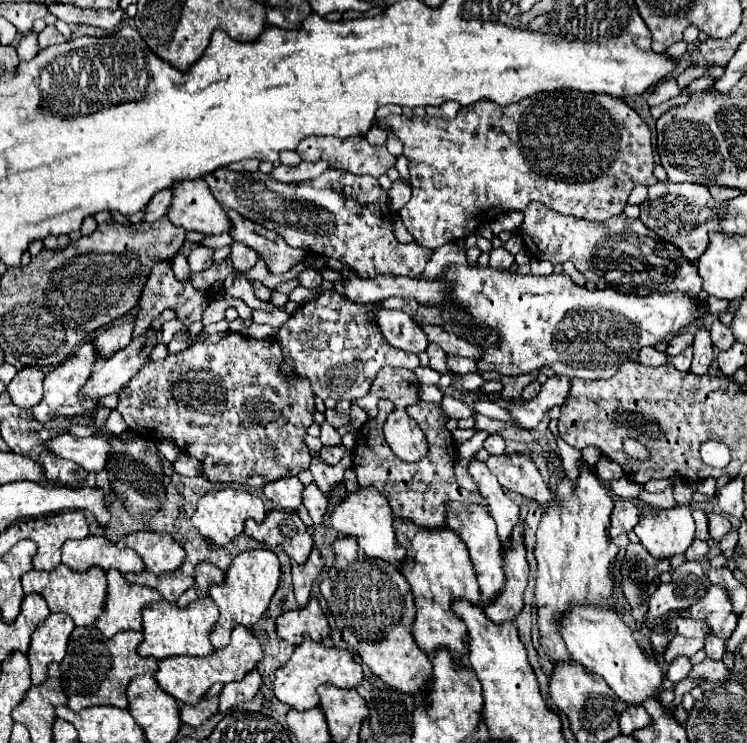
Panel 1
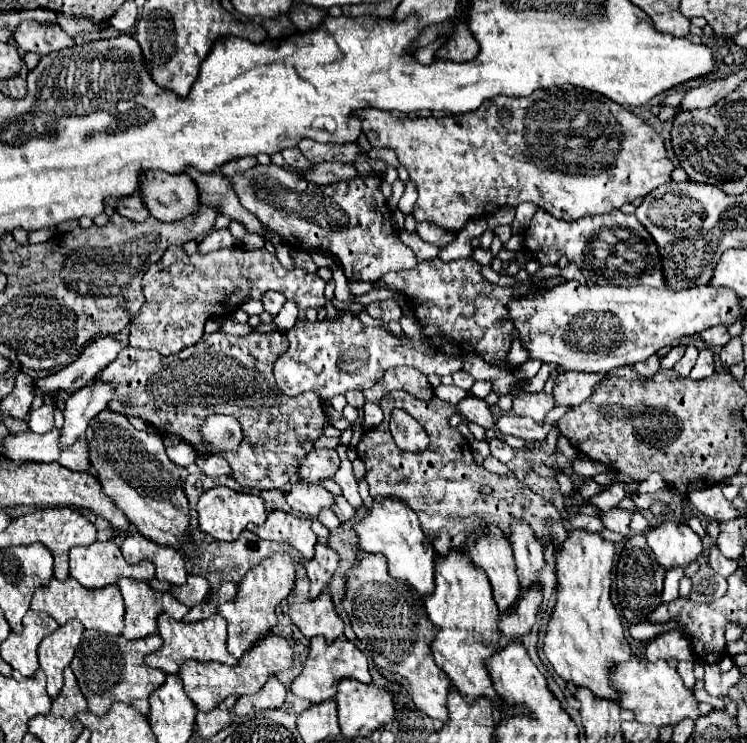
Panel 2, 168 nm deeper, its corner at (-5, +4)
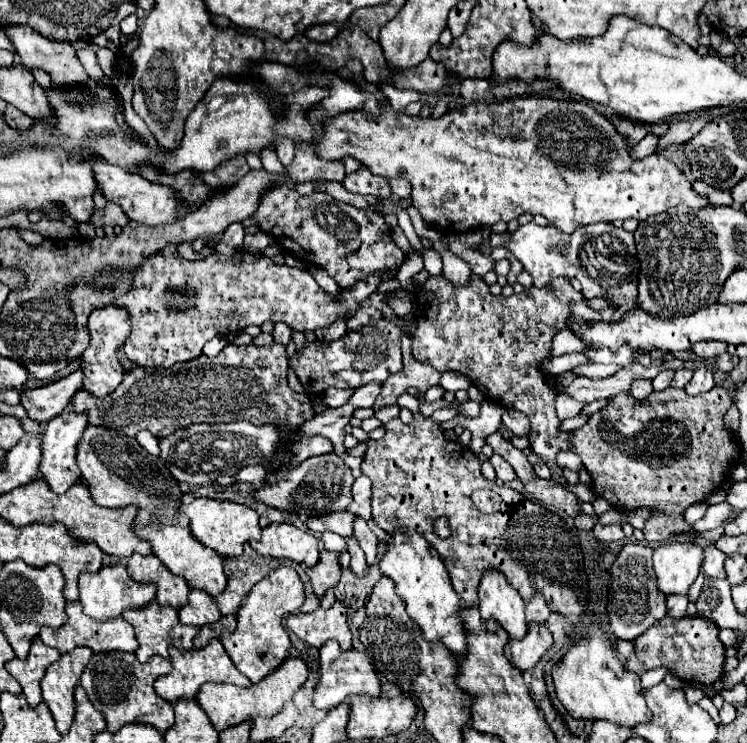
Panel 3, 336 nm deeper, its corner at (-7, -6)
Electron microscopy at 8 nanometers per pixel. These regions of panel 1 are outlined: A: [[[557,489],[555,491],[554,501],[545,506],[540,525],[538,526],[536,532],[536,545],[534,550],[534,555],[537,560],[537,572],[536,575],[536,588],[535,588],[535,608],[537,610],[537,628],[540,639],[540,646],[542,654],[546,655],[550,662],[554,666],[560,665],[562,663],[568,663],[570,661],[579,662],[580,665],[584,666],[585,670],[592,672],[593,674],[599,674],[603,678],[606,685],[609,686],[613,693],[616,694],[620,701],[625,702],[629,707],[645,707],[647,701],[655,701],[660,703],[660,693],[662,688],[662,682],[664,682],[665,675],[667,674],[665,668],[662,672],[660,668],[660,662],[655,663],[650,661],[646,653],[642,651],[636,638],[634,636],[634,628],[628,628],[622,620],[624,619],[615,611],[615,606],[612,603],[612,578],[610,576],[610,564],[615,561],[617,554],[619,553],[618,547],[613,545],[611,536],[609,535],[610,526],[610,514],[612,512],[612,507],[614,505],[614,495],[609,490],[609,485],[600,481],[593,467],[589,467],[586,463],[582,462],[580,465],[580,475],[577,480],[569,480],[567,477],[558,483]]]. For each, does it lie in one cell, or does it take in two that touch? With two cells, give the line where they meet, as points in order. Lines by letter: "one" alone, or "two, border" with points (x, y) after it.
A: two, border (614, 610), (578, 605), (570, 609), (563, 616), (558, 625), (559, 632), (573, 660)

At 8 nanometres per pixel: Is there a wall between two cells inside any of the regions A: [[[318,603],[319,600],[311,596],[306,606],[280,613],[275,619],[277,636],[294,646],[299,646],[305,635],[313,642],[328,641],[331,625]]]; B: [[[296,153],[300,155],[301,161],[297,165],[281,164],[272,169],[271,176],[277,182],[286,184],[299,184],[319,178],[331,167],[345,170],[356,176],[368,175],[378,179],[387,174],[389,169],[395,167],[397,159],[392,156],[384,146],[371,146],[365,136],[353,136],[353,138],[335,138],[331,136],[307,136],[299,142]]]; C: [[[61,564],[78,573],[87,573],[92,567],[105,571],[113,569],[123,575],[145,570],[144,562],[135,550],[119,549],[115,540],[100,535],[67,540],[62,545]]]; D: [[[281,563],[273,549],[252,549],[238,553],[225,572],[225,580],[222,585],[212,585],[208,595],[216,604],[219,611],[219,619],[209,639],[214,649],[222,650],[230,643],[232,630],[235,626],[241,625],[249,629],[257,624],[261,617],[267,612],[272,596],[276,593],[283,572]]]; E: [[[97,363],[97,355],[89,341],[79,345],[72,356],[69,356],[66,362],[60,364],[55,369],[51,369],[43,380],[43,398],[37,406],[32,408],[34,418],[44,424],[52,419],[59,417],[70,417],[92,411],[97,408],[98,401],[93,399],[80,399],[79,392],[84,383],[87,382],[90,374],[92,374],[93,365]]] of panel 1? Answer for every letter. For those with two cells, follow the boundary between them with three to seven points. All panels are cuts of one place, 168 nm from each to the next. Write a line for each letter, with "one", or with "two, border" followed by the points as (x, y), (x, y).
A: one
B: two, border (301, 161), (324, 160), (331, 166)
C: one
D: one
E: one

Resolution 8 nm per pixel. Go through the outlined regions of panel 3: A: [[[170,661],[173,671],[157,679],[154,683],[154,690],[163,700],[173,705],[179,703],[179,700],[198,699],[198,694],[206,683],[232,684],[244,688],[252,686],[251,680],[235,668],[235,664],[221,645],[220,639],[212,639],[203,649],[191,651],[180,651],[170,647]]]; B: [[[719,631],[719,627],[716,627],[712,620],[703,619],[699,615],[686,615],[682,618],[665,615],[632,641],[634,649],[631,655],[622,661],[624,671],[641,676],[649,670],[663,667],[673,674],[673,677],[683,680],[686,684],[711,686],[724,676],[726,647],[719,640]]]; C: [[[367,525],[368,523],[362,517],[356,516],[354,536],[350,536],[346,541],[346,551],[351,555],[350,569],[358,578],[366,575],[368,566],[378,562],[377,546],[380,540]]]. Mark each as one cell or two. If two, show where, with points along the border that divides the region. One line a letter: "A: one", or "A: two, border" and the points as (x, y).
A: one
B: one
C: two, border (354, 534), (354, 538), (363, 552), (365, 562), (368, 565)

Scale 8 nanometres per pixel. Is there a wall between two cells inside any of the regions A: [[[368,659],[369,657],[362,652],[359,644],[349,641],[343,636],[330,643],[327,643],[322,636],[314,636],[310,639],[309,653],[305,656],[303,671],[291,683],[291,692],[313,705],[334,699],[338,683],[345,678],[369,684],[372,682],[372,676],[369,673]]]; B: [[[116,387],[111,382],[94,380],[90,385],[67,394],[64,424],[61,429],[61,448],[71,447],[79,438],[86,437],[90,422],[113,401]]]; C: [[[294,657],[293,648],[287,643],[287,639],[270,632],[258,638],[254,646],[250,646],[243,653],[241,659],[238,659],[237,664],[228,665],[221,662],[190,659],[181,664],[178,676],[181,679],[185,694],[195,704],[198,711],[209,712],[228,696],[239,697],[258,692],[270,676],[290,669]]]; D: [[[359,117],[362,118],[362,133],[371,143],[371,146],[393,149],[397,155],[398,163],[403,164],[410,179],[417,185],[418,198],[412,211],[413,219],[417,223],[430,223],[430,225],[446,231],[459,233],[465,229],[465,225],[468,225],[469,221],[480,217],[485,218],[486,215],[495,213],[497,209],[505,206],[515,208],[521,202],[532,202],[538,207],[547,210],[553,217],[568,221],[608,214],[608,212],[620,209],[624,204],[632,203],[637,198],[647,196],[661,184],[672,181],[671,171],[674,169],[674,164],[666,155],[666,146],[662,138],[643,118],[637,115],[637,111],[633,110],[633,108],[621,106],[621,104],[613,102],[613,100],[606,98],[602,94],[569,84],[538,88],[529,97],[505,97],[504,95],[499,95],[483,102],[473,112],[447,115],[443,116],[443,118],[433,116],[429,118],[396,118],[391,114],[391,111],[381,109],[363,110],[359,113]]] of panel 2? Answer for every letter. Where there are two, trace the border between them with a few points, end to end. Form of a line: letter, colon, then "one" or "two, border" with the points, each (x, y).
A: one
B: one
C: one
D: one

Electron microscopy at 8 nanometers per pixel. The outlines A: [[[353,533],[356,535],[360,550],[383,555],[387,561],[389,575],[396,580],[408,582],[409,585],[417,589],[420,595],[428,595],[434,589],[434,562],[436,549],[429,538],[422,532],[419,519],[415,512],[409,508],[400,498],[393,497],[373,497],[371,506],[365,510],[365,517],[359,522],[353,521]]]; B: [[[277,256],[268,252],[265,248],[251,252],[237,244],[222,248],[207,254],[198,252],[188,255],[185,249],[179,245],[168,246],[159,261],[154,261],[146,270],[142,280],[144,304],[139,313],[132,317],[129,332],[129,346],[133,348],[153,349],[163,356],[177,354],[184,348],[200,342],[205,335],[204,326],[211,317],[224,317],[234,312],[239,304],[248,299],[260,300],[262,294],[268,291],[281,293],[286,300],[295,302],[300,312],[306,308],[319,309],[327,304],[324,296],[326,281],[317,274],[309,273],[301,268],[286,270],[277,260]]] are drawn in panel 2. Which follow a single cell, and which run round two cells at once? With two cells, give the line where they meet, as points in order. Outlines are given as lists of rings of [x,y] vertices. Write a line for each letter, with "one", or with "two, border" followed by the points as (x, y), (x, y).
A: one
B: one

